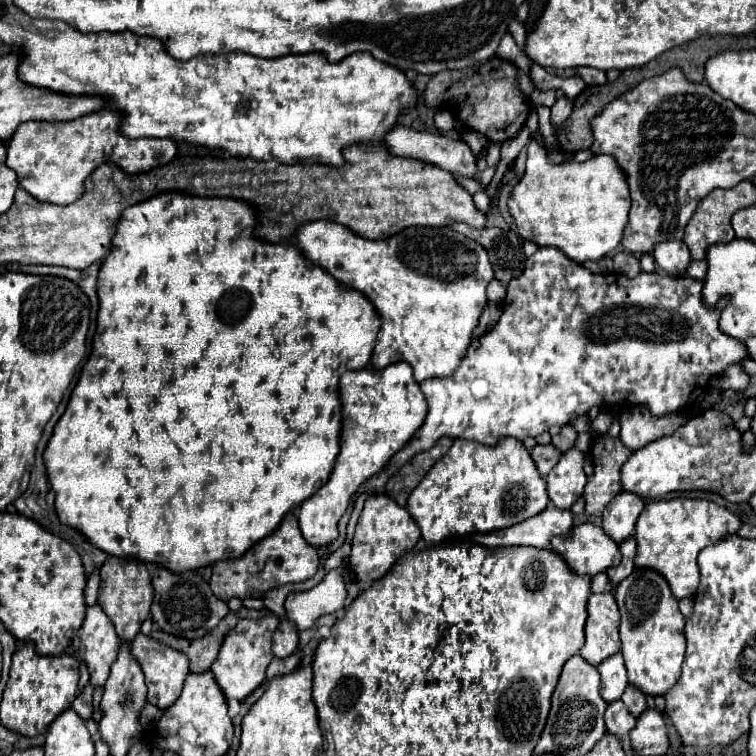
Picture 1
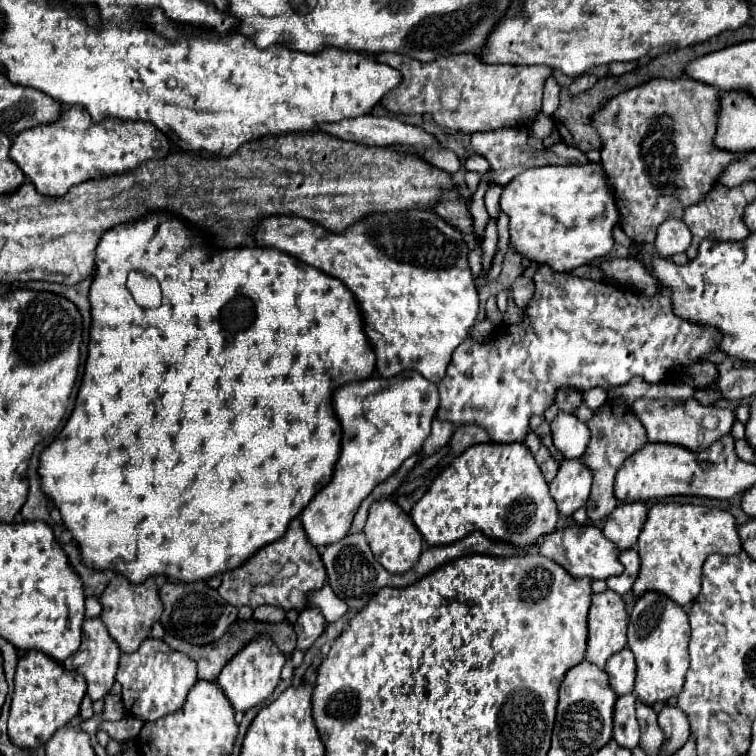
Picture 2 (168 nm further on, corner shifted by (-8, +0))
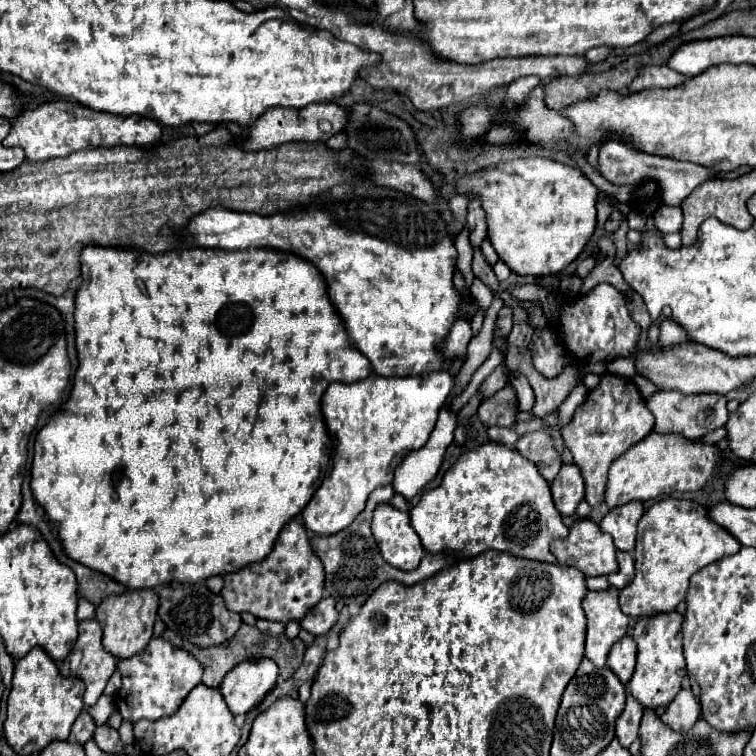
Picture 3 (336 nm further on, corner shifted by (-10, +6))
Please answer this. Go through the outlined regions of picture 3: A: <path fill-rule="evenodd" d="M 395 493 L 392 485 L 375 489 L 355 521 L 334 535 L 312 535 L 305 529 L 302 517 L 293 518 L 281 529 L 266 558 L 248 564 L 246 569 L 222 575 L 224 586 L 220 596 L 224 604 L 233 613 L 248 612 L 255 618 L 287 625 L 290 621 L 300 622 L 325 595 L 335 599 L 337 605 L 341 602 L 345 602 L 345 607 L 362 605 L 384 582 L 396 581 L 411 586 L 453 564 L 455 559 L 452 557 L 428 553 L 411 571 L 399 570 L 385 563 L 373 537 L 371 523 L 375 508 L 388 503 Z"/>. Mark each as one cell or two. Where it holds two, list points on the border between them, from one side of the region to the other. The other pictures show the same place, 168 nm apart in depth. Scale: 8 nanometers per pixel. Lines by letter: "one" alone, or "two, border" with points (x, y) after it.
A: two, border (311, 534), (309, 536), (309, 544), (314, 555), (322, 563), (323, 590), (325, 594)

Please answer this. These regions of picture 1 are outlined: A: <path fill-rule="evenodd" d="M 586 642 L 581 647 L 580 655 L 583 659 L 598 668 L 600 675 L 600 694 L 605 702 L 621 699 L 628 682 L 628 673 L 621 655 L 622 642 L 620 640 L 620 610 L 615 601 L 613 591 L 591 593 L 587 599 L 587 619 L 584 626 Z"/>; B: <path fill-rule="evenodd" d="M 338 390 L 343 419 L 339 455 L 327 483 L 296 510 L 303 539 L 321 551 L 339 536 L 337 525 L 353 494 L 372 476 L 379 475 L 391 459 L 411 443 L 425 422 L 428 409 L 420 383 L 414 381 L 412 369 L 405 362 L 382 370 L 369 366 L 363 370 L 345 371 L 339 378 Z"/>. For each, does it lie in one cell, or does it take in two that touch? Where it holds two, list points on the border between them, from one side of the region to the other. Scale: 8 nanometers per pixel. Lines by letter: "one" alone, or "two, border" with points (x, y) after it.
A: two, border (619, 653), (613, 653), (596, 666)
B: one

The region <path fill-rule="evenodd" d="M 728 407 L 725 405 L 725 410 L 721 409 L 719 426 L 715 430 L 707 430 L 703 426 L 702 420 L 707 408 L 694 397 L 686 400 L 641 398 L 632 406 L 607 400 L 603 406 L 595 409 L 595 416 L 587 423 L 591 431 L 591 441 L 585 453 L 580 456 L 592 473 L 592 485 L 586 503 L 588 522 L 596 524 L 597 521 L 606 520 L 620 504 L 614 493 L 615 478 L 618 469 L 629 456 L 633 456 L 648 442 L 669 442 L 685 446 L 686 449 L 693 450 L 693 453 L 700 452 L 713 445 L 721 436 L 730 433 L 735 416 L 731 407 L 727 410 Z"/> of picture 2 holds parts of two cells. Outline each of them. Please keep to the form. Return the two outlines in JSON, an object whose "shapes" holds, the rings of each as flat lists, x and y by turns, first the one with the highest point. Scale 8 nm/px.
{"shapes":[[[694,397,686,400,641,398,632,404,632,411,645,428,648,442,669,442,669,444,685,446,686,449,693,450,693,453,696,453,713,445,713,442,716,442,721,436,730,433,735,416,731,407,727,410,728,407,725,405,725,410,721,409,719,426,715,430,707,430,703,426,702,420,707,408]],[[607,400,597,410,595,416,587,423,591,431,591,441,580,458,586,466,589,466,592,473,592,485,589,499,587,499,586,510,588,522,594,524,602,519,607,519,609,514,615,510,619,501,614,493,615,478,618,469,625,463,629,456,633,456,638,449,648,443,645,428,635,417,632,406,623,402,612,402]]]}

